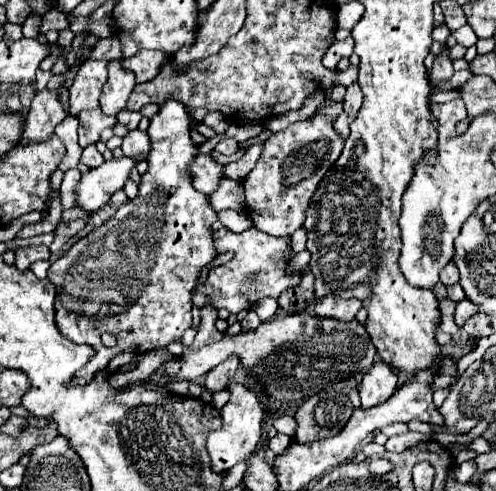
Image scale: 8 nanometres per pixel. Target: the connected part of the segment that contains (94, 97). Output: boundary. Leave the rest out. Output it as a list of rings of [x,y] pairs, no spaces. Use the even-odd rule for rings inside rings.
[[[87,60],[79,66],[73,84],[69,86],[69,114],[77,116],[83,110],[99,108],[101,88],[107,82],[107,62]]]

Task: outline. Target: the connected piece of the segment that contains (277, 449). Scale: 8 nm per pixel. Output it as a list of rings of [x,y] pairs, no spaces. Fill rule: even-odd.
[[[277,434],[275,438],[271,438],[269,448],[271,448],[275,454],[283,454],[289,444],[291,444],[291,438],[289,438],[287,434]]]

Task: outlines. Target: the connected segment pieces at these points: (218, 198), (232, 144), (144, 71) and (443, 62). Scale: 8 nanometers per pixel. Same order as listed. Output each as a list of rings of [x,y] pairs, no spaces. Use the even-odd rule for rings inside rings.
[[[223,178],[219,188],[209,196],[211,204],[217,212],[221,210],[235,210],[245,212],[245,190],[241,182],[235,182],[231,178]]]
[[[225,138],[225,140],[221,140],[221,142],[215,146],[215,150],[217,150],[219,154],[223,154],[223,156],[233,156],[233,154],[239,150],[239,142],[233,140],[233,138]]]
[[[141,50],[133,58],[123,60],[123,64],[127,66],[127,70],[135,72],[137,82],[147,82],[147,80],[153,80],[169,60],[171,56],[161,50]]]
[[[445,50],[441,56],[437,56],[437,60],[429,72],[429,82],[433,88],[437,88],[443,82],[449,82],[451,76],[453,76],[453,66],[451,66],[451,60],[447,58],[447,50]]]

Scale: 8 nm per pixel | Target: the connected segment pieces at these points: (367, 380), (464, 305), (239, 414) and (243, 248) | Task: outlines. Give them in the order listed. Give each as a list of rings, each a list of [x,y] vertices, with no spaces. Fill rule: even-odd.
[[[377,360],[373,368],[363,376],[363,382],[359,386],[361,396],[361,408],[371,408],[387,398],[397,390],[397,374],[387,366],[385,362]]]
[[[461,300],[461,302],[457,302],[457,308],[459,308],[459,312],[455,314],[455,324],[457,324],[459,328],[463,328],[465,322],[479,312],[477,304],[473,304],[471,300]]]
[[[231,382],[229,384],[229,392],[231,392],[231,398],[221,408],[223,426],[221,426],[219,432],[209,434],[209,440],[207,440],[207,450],[209,450],[209,456],[211,456],[211,466],[215,466],[215,470],[229,470],[237,462],[245,460],[255,450],[255,446],[259,444],[259,440],[263,436],[261,424],[269,416],[269,406],[265,406],[261,402],[259,394],[249,390],[247,386],[243,386],[239,382]]]
[[[221,228],[213,234],[213,242],[215,242],[215,248],[219,254],[233,252],[235,256],[231,262],[213,268],[209,272],[205,284],[199,288],[199,294],[193,294],[193,304],[199,308],[207,302],[207,296],[209,296],[209,302],[215,308],[227,308],[229,312],[239,312],[239,310],[251,308],[253,304],[257,304],[265,296],[277,300],[283,290],[299,284],[299,274],[295,274],[295,276],[285,274],[287,262],[283,262],[283,266],[279,266],[279,258],[283,254],[287,254],[287,242],[291,242],[287,236],[283,236],[283,238],[269,236],[269,234],[259,232],[255,228],[249,228],[241,234],[235,234],[227,228]],[[251,272],[257,274],[255,282],[247,282],[247,274],[251,274]]]

